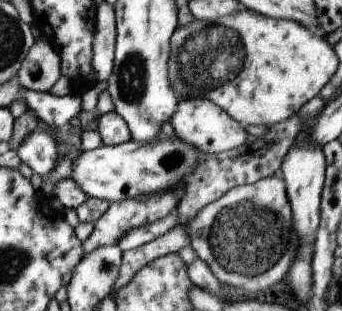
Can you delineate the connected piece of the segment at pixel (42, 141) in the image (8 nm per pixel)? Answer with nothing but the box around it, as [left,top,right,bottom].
[17,132,57,175]

